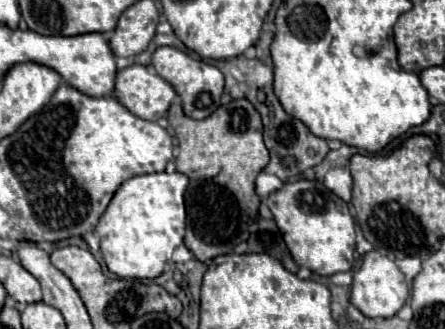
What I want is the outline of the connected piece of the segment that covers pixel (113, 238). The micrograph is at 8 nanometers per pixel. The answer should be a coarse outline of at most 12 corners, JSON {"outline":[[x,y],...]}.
{"outline":[[185,174],[133,176],[95,226],[121,278],[157,278],[185,238]]}

